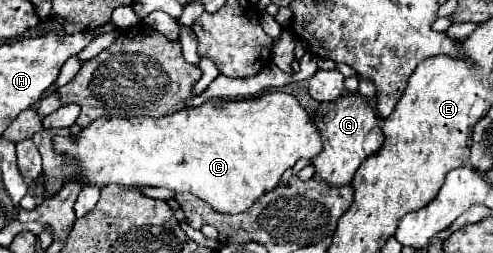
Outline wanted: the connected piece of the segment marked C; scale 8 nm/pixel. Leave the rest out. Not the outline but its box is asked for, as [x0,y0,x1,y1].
[54,92,322,214]

